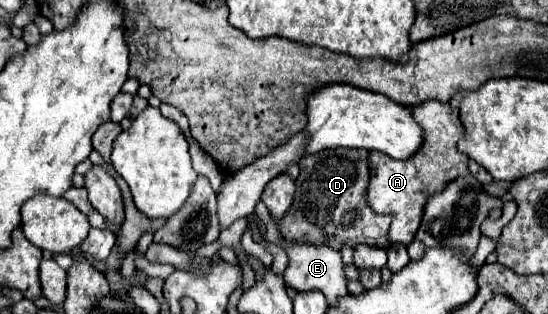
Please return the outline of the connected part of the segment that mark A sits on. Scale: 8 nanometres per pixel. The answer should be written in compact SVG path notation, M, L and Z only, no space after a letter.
M428 100L426 104L420 104L412 108L414 118L424 128L424 144L422 148L408 158L406 162L394 160L382 152L370 152L370 186L368 186L368 202L374 212L378 214L390 214L390 240L396 244L408 246L420 226L424 206L428 198L440 190L444 190L444 184L450 184L458 176L468 176L468 156L456 148L458 140L464 136L464 126L458 118L456 108L450 104Z

